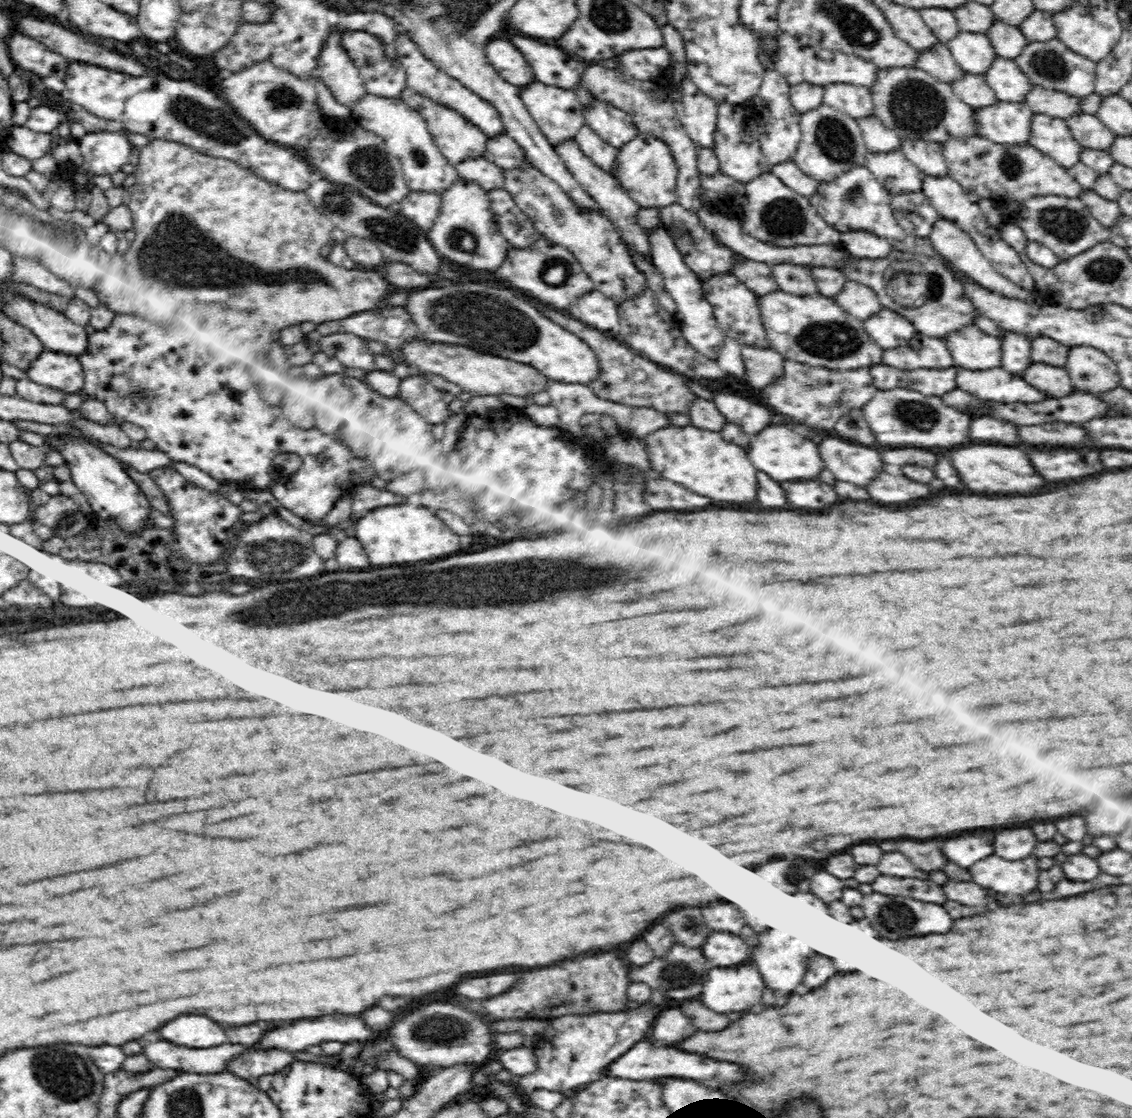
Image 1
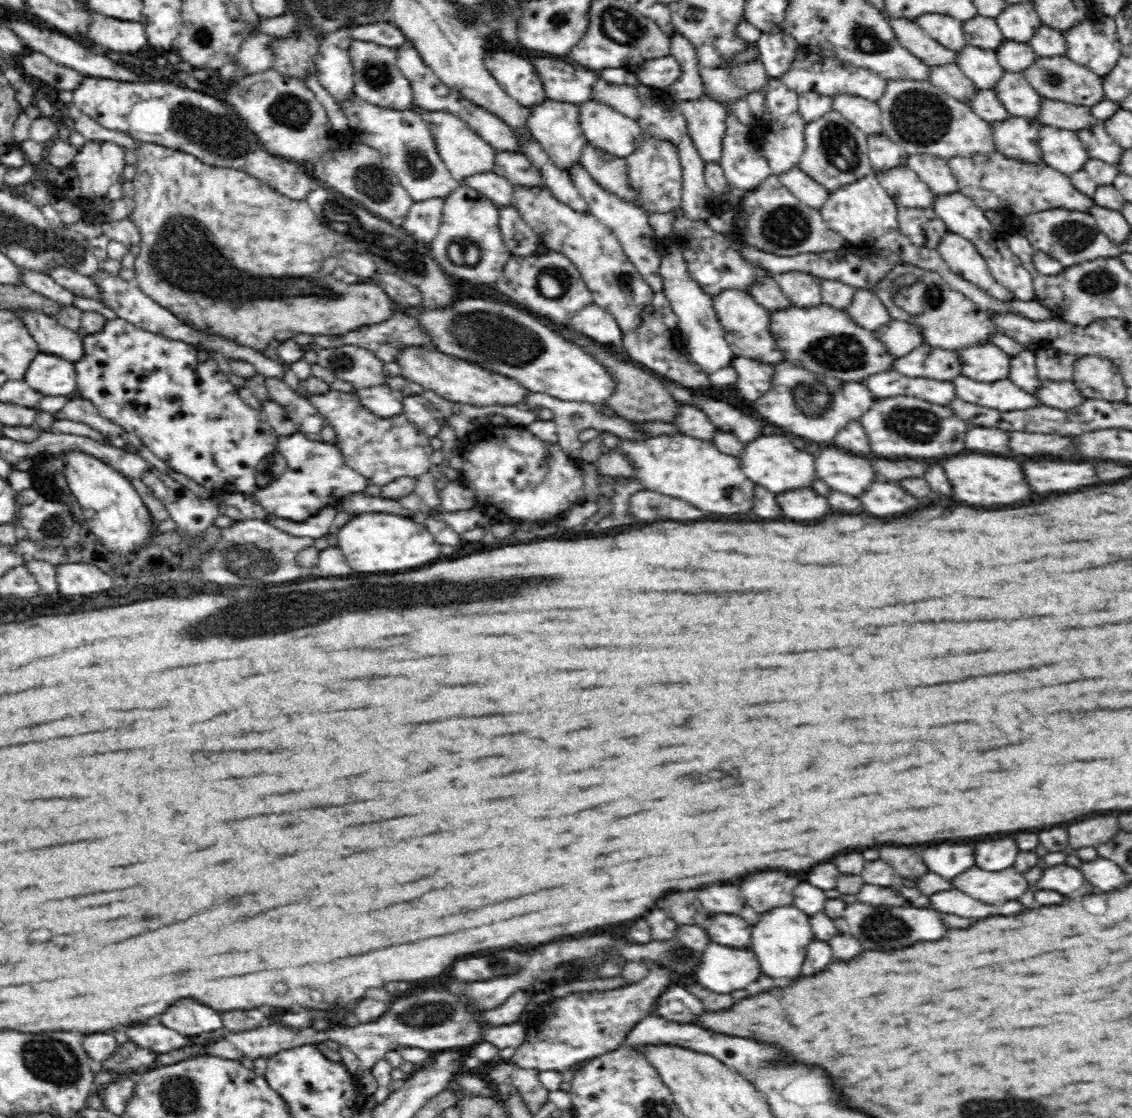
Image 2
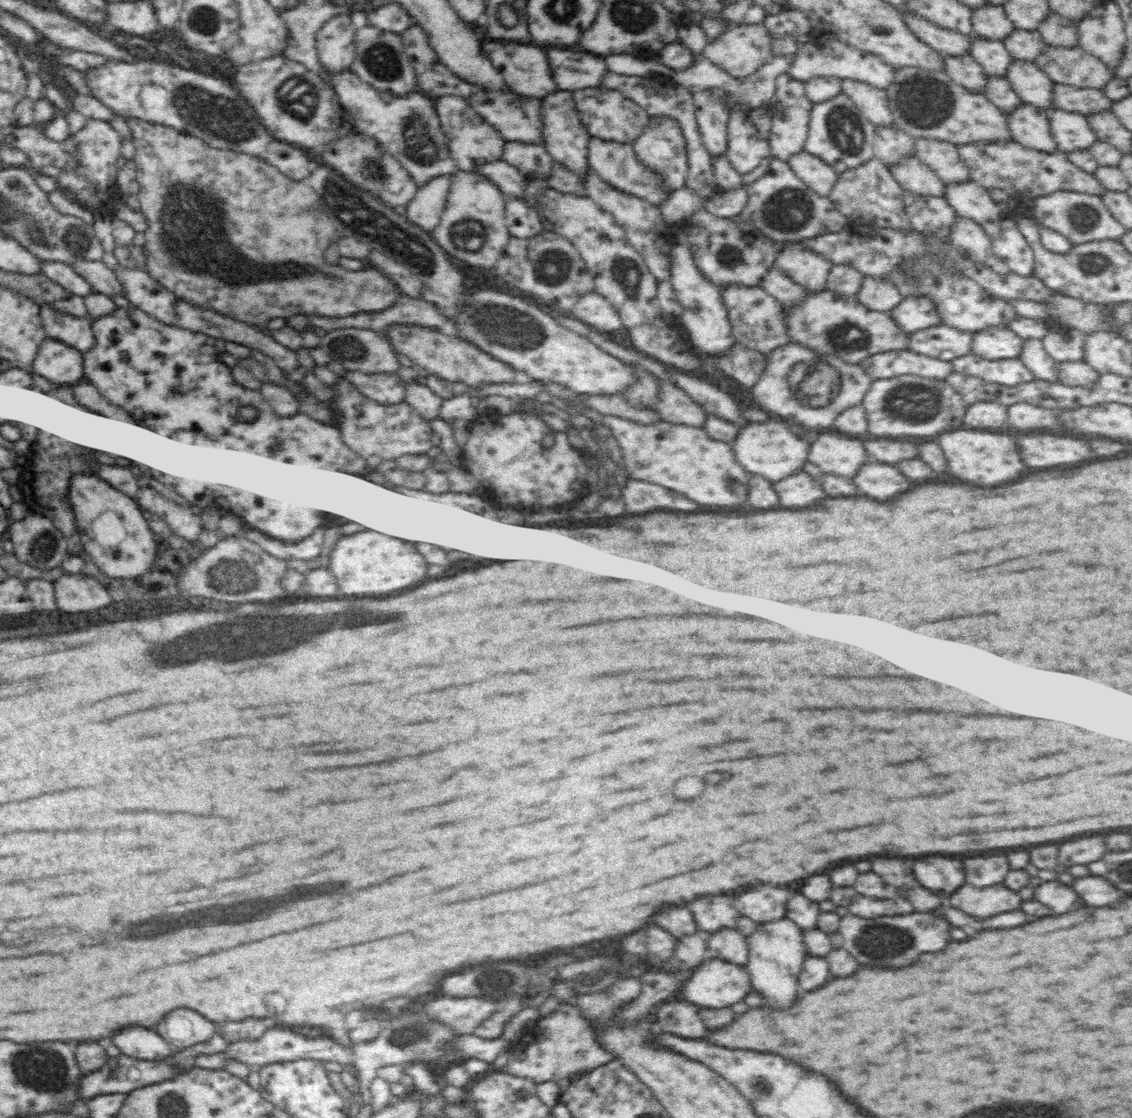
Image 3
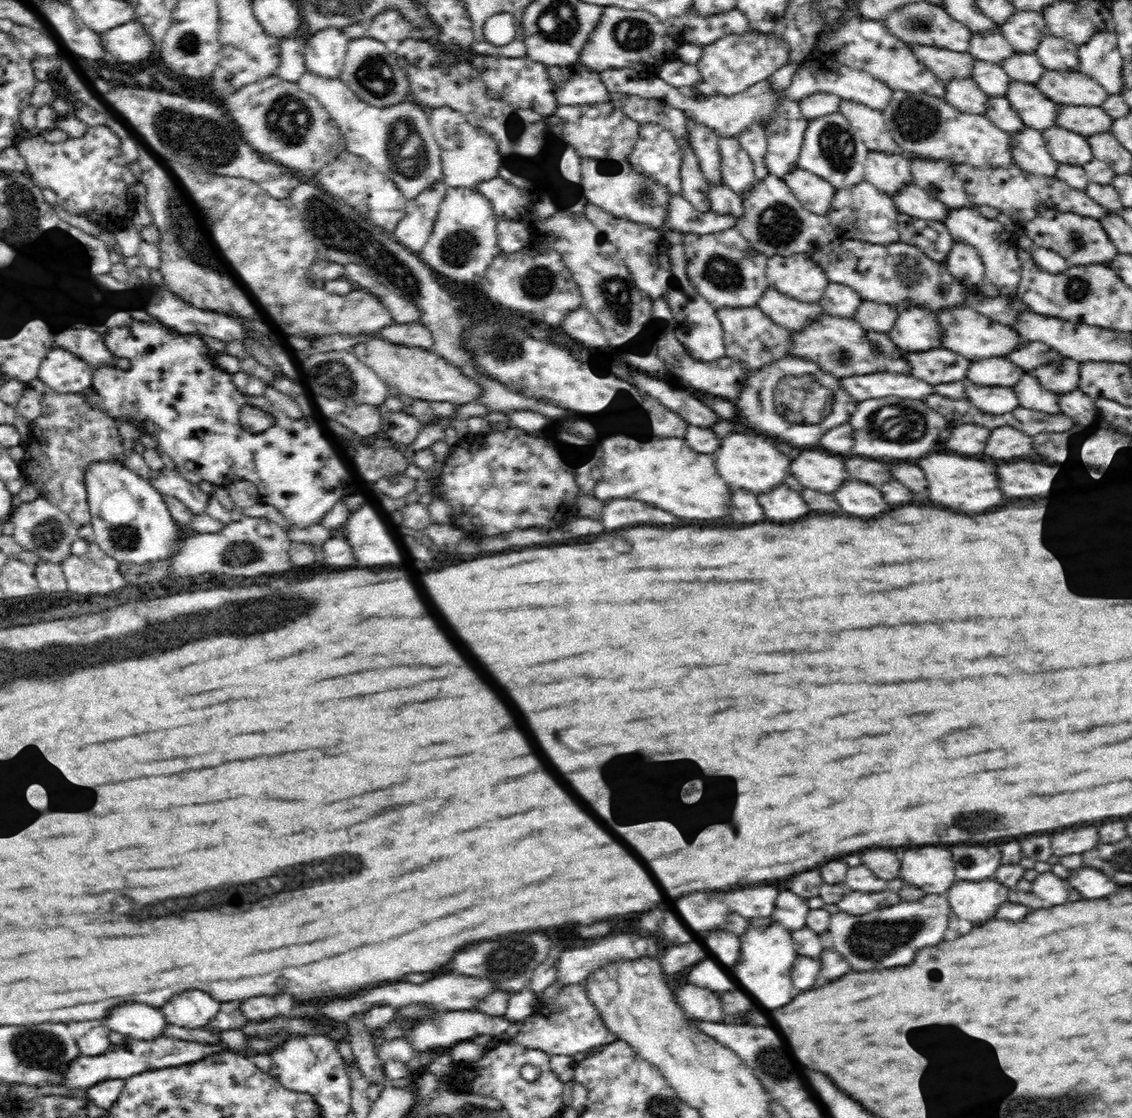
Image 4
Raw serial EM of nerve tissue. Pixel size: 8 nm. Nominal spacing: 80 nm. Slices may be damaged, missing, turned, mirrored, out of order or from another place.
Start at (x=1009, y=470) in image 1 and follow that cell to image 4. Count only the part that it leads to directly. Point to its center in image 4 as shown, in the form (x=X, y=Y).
(x=967, y=485)

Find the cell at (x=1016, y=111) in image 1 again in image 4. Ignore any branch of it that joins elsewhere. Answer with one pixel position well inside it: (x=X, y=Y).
(x=1030, y=148)

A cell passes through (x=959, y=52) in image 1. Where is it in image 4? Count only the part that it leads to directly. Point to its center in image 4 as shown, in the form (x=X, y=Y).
(x=992, y=79)

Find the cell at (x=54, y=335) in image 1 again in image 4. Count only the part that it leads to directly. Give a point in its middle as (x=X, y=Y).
(x=86, y=344)

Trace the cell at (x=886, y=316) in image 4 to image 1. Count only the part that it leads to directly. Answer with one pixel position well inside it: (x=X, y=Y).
(x=859, y=301)

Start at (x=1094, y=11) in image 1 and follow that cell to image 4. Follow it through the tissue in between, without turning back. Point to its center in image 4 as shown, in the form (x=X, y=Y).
(x=1100, y=60)

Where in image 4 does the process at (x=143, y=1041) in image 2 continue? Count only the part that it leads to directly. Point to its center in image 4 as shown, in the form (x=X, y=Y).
(x=136, y=1020)

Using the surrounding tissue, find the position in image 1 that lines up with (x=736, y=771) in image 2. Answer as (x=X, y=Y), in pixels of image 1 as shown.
(x=748, y=766)

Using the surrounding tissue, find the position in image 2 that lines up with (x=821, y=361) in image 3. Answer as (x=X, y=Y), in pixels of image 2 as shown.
(x=817, y=376)

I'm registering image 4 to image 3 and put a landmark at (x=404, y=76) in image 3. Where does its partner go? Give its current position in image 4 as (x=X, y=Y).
(x=395, y=91)

